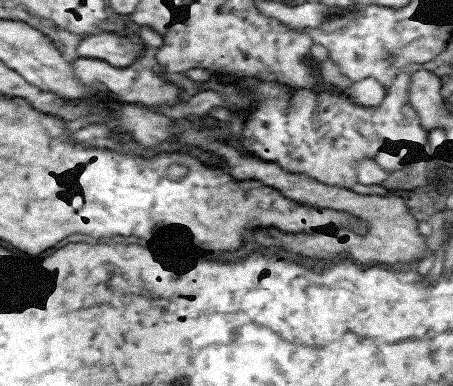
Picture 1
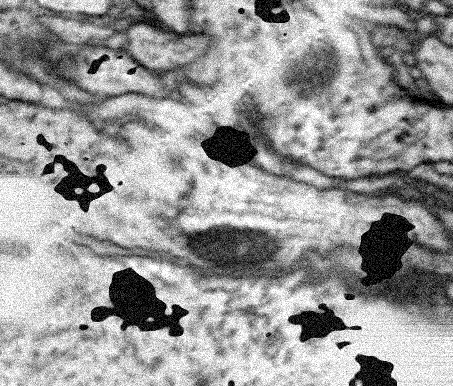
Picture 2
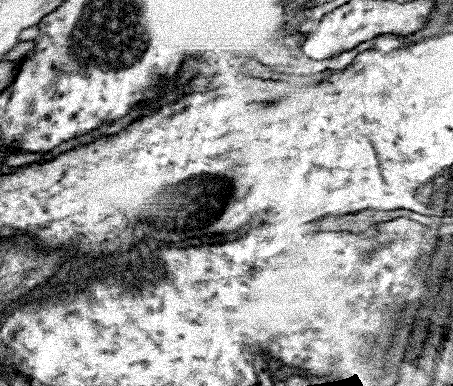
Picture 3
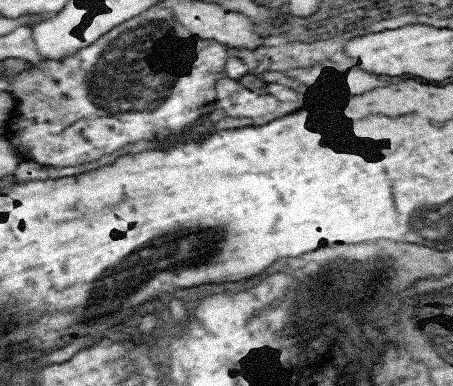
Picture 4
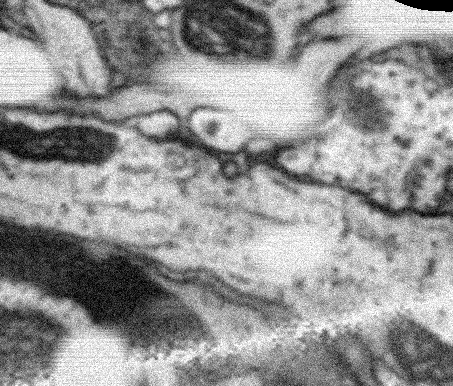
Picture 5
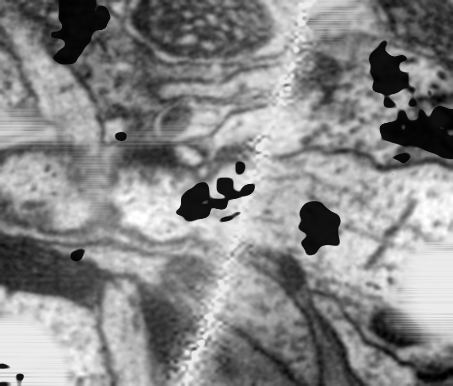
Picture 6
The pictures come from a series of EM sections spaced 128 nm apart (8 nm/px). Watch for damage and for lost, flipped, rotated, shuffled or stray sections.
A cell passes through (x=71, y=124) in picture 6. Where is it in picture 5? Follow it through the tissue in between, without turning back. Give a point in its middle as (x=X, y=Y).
(x=71, y=51)

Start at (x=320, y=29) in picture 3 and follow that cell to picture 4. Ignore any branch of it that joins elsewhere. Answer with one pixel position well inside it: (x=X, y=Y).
(x=431, y=54)

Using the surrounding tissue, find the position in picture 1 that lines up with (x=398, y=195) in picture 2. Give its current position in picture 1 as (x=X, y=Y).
(x=354, y=195)

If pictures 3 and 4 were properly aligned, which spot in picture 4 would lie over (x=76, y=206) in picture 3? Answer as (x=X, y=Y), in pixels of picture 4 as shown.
(x=94, y=240)

